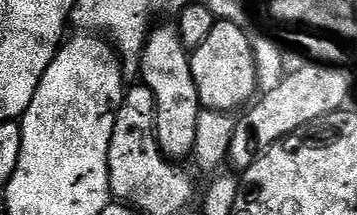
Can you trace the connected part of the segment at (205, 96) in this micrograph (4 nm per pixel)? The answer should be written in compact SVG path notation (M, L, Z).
M218 21L212 31L208 31L204 43L200 43L197 49L190 53L192 79L196 83L203 110L230 113L235 111L234 109L241 110L255 96L259 86L258 68L252 37L251 34L246 34L246 31L243 26L233 25L230 21Z

